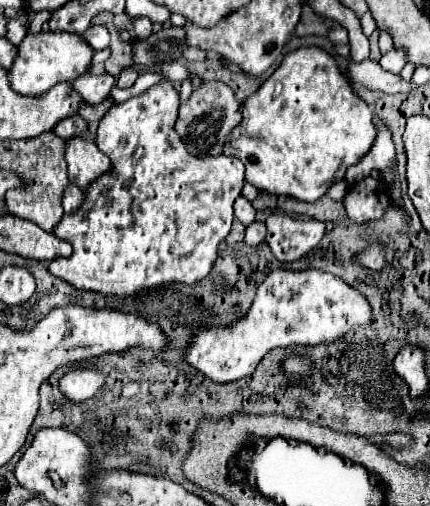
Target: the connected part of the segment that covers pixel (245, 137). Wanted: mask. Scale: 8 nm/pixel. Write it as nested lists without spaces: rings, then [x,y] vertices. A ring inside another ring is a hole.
[[[301,47],[283,57],[277,71],[263,83],[263,87],[247,97],[241,107],[243,121],[227,135],[225,155],[235,155],[245,165],[245,181],[259,191],[271,195],[287,195],[299,201],[317,201],[327,189],[343,179],[345,171],[355,165],[375,141],[375,125],[371,107],[357,97],[349,79],[341,73],[337,61],[319,47]],[[275,83],[283,83],[281,95],[275,95]]]

